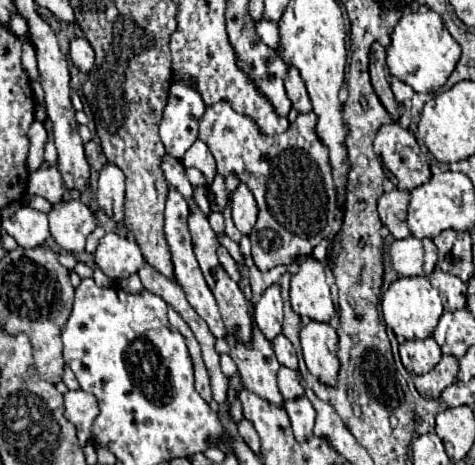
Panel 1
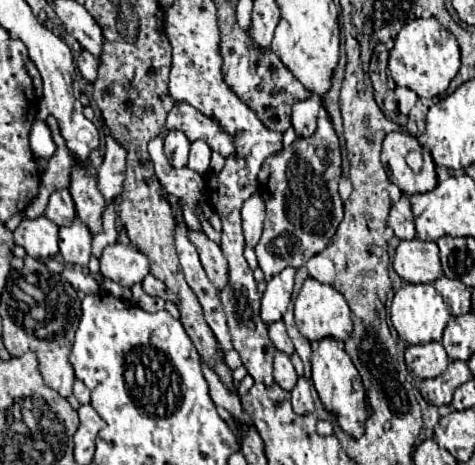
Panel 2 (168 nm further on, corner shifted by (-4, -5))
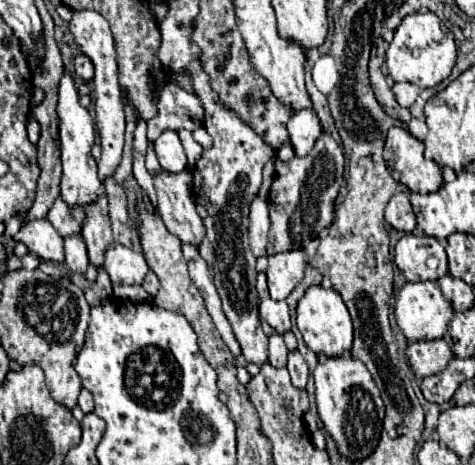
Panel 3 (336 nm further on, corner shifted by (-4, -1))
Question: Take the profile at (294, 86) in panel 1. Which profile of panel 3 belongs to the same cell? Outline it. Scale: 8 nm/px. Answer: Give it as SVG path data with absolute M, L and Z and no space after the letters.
M313 108L297 110L287 122L289 138L297 156L307 156L321 134L321 124L317 112Z

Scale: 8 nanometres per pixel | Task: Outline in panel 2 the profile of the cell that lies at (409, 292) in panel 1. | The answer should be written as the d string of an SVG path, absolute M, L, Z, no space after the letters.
M405 284L401 290L395 292L391 304L391 324L397 330L399 338L409 344L427 344L433 340L441 340L449 318L449 308L445 306L433 284Z

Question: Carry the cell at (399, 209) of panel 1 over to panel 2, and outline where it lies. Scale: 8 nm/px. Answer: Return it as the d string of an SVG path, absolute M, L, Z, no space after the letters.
M403 194L399 202L391 206L387 224L393 228L395 236L401 240L411 240L415 238L415 224L413 224L413 214L411 214L411 202L409 196Z

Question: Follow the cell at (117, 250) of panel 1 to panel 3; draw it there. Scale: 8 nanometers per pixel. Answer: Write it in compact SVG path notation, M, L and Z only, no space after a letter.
M111 244L105 250L103 266L109 272L111 282L119 282L119 284L141 284L145 274L149 272L143 252L137 252L121 244Z

